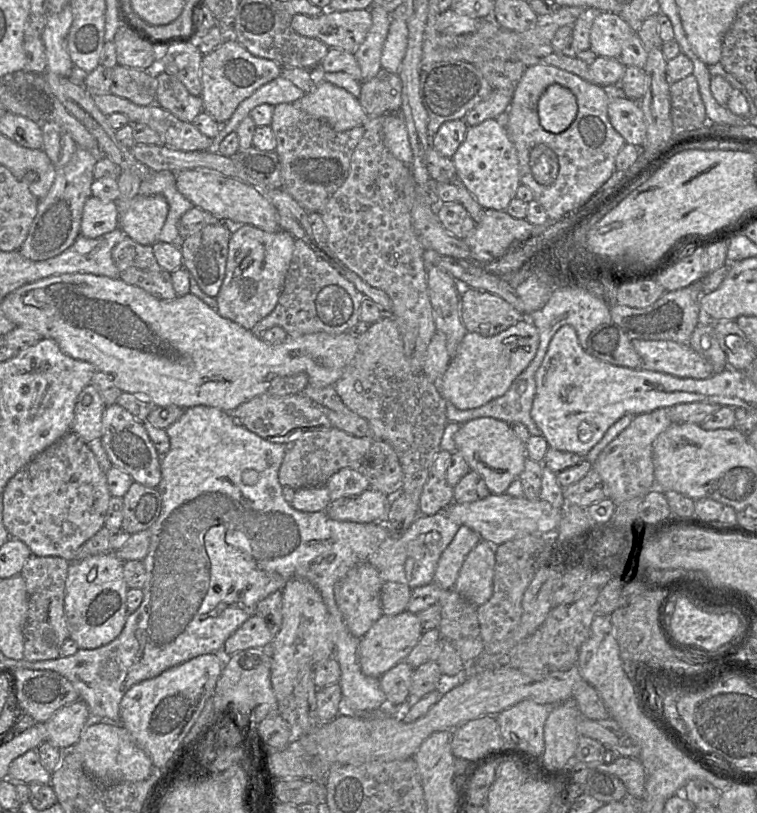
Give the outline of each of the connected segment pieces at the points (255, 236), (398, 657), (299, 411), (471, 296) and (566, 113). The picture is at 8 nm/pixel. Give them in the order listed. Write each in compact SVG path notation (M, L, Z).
M235 225L228 245L226 271L216 296L217 312L247 330L277 305L291 262L295 238L287 231L266 232L252 225Z
M405 610L395 616L382 615L360 640L359 662L361 671L367 676L380 678L396 664L405 661L423 632L417 614Z
M269 392L240 404L229 413L238 423L263 439L284 436L293 431L308 427L328 429L332 425L327 416L302 393L288 396L274 396Z
M460 285L460 313L468 332L494 336L522 319L523 314L501 297Z
M559 84L548 86L537 105L541 127L552 134L559 134L568 129L577 115L577 110L575 96Z

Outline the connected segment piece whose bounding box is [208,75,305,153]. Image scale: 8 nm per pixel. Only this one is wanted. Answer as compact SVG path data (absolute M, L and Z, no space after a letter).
M279 75L272 81L262 85L238 105L230 119L221 125L219 133L212 139L208 151L217 153L223 139L231 132L236 131L239 123L260 104L266 103L275 106L281 103L293 103L304 95L305 93L300 88Z

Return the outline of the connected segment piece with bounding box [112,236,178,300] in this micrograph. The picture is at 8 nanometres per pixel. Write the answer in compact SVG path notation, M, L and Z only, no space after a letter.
M126 236L112 250L112 258L125 283L142 288L161 300L178 297L171 273L157 263L151 245L142 245Z

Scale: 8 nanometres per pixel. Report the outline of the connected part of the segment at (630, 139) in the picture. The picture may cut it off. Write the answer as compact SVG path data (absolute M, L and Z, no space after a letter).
M611 96L607 113L612 127L623 137L625 143L642 145L646 137L646 125L639 101Z

